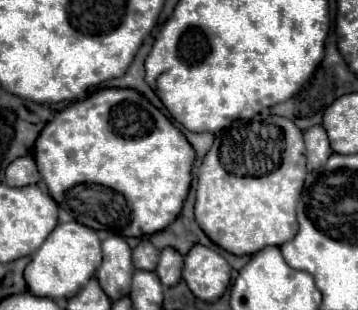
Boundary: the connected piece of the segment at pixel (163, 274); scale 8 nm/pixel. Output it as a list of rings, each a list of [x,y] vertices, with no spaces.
[[[164,248],[160,252],[160,262],[156,274],[164,286],[176,286],[182,276],[182,262],[184,258],[174,248]]]

